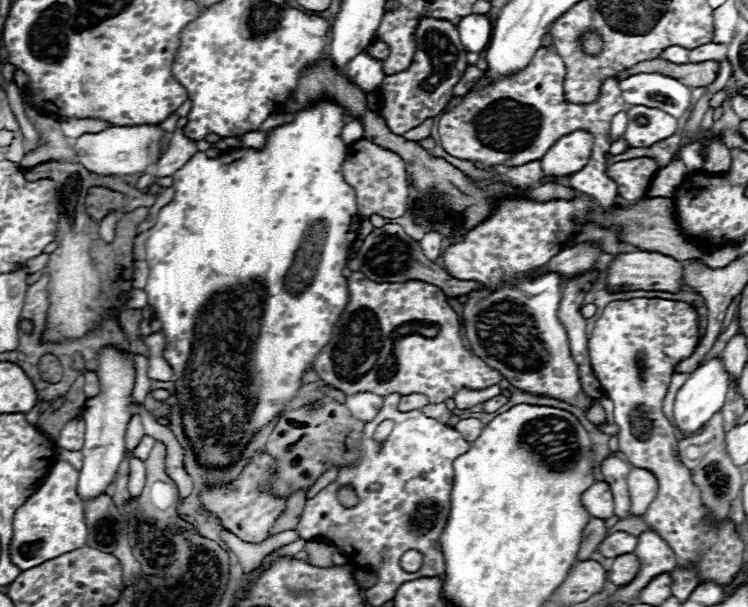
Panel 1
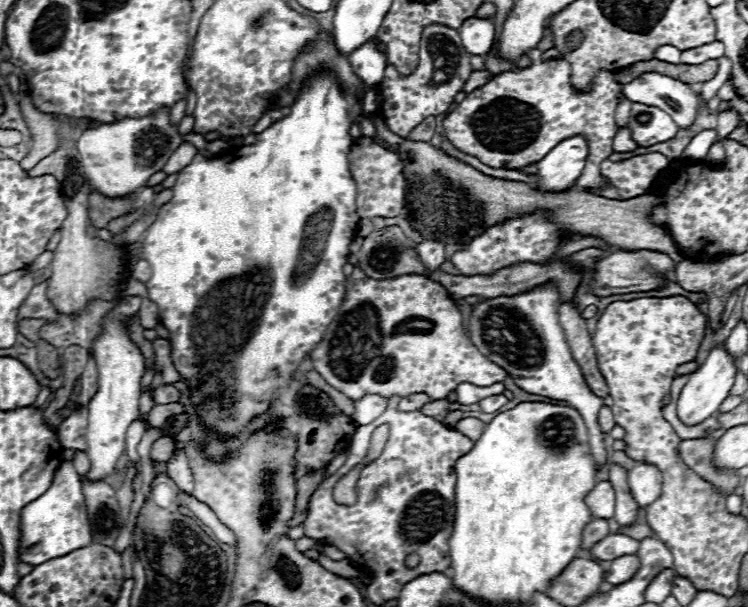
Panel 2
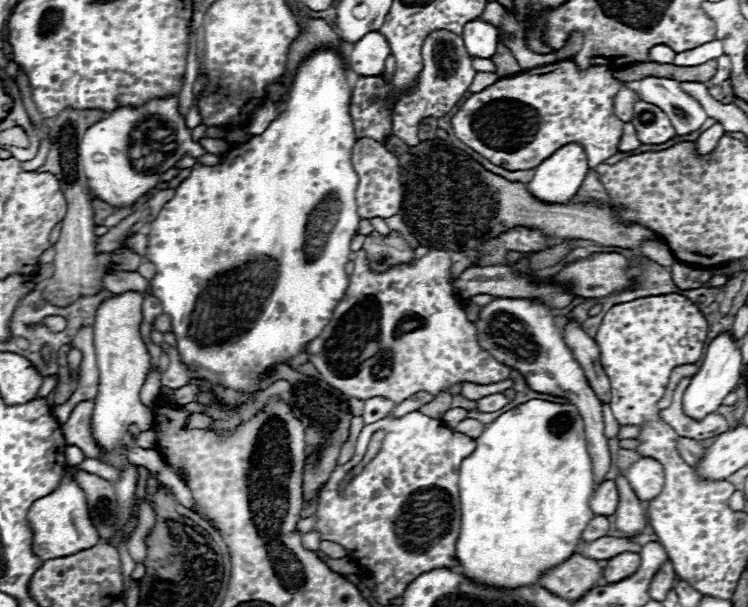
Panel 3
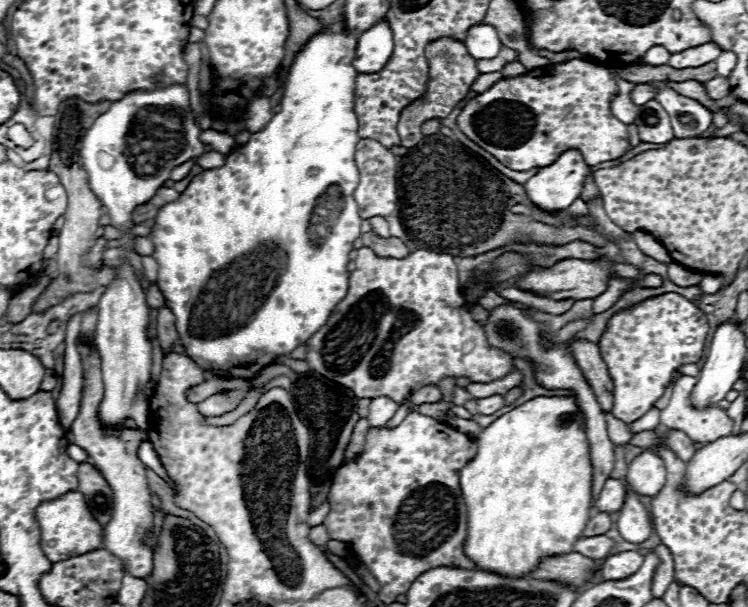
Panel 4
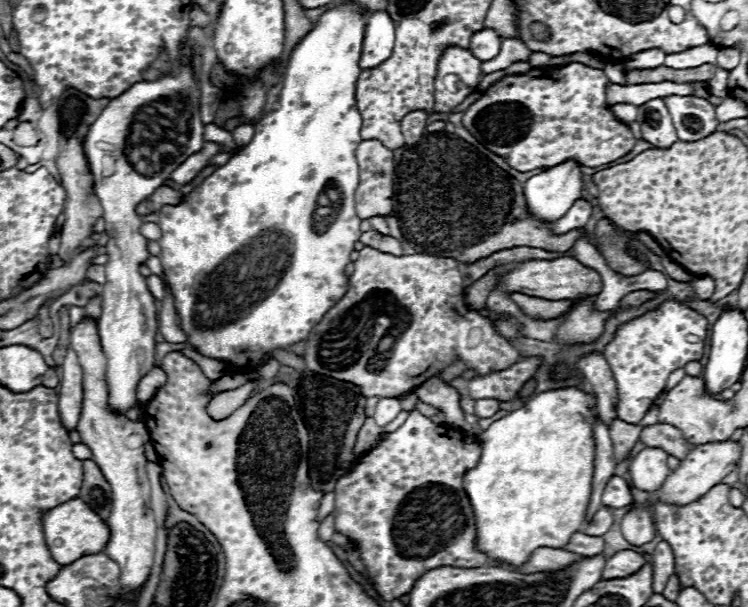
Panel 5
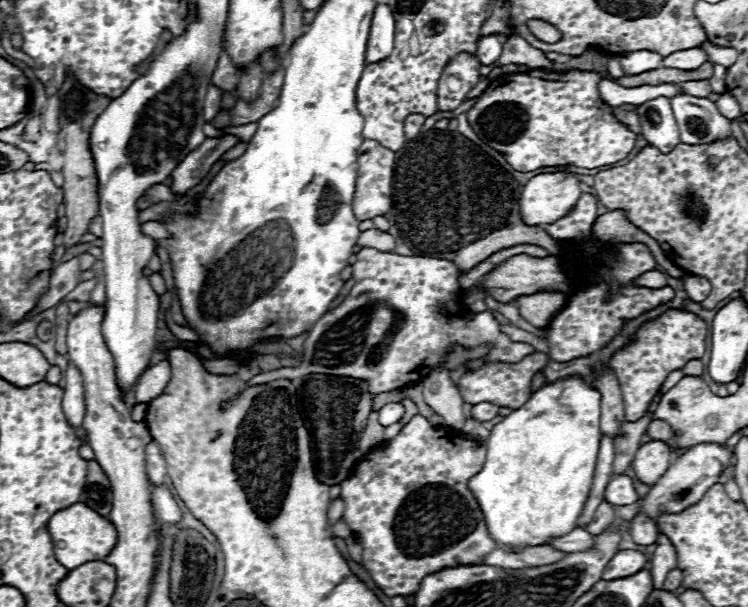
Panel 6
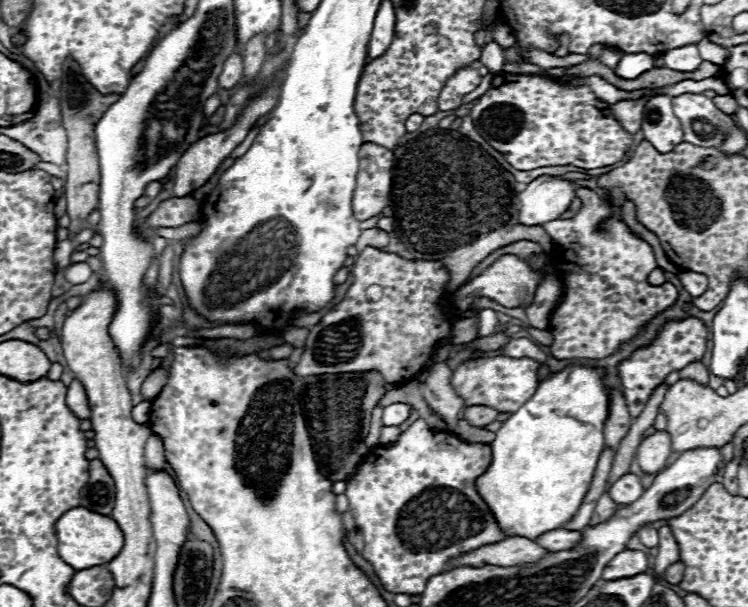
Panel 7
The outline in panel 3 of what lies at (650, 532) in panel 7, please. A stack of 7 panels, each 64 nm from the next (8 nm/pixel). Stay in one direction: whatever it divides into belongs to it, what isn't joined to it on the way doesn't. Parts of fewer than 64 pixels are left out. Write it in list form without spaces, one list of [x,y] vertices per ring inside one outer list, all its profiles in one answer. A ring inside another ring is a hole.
[[[620,476],[620,478],[616,478],[616,482],[620,482],[620,506],[616,508],[616,528],[626,538],[632,538],[636,534],[644,532],[648,518],[642,508],[642,502],[630,488],[628,480],[624,476]]]

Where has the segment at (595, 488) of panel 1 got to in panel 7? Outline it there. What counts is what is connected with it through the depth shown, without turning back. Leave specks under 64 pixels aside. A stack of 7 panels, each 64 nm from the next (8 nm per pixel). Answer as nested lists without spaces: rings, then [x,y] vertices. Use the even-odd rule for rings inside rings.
[[[624,474],[620,476],[612,488],[610,488],[610,498],[616,502],[616,504],[628,504],[628,502],[634,502],[636,498],[640,498],[640,494],[644,492],[642,488],[642,482],[640,482],[640,476],[636,474]]]

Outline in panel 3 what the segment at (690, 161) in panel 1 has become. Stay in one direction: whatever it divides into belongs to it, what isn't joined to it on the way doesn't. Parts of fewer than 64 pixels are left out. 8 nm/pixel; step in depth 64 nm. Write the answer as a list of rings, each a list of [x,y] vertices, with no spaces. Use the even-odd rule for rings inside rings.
[[[716,122],[710,130],[702,132],[702,136],[696,140],[700,154],[706,154],[708,150],[714,150],[714,148],[716,148],[716,142],[718,142],[722,136],[724,136],[724,128],[722,128],[720,122]]]

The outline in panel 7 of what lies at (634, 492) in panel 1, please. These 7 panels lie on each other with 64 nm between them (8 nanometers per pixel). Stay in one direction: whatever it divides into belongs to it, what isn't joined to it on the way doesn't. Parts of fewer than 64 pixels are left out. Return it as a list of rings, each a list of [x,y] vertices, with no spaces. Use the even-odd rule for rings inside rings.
[[[656,430],[650,436],[642,438],[642,442],[638,446],[638,464],[644,472],[654,474],[664,468],[670,454],[672,454],[670,434],[666,430],[664,432]]]

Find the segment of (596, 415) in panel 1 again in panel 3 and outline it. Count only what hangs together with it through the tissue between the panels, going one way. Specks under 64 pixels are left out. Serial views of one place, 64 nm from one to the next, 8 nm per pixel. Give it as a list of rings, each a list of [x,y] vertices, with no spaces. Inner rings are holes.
[[[604,406],[604,408],[602,408],[602,414],[604,414],[604,432],[606,432],[606,436],[608,436],[608,438],[618,438],[618,430],[620,430],[622,426],[620,426],[618,420],[612,416],[610,408]]]

